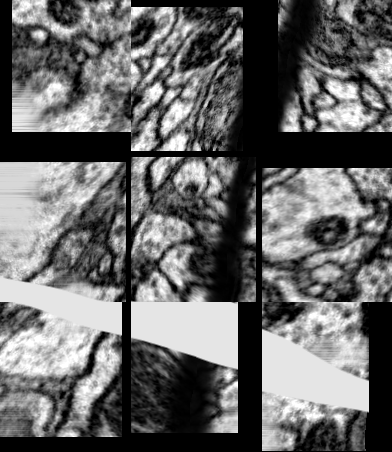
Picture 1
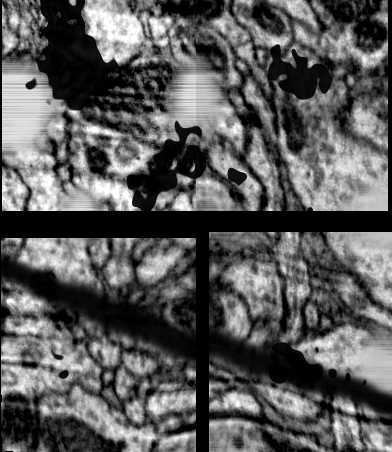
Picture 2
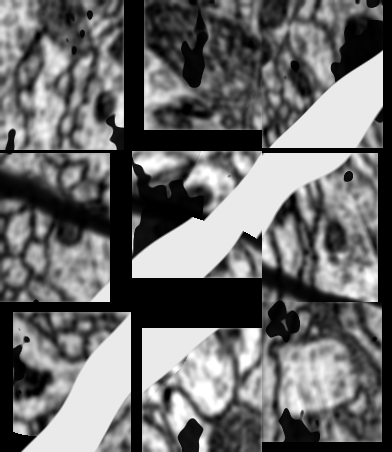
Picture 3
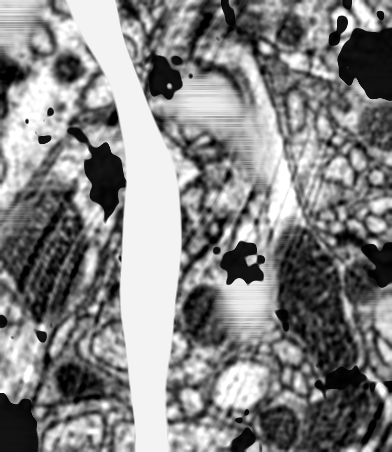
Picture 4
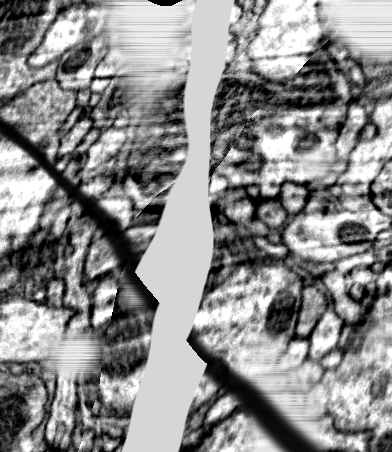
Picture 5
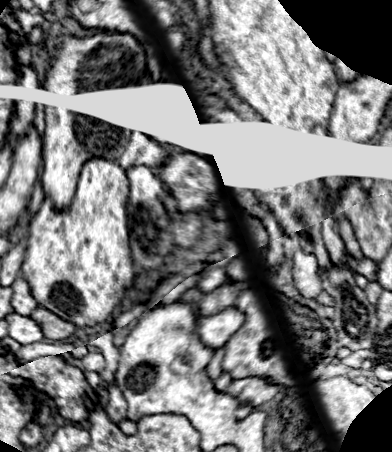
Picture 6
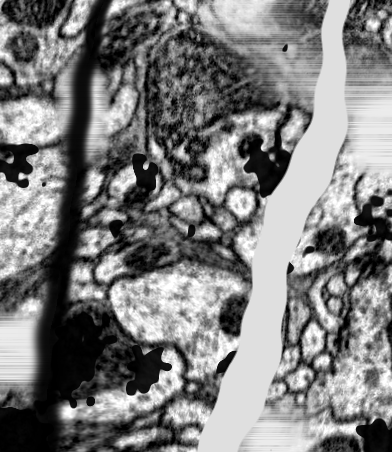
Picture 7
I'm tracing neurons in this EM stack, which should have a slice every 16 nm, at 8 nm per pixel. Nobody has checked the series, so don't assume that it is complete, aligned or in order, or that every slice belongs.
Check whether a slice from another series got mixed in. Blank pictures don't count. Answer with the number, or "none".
4

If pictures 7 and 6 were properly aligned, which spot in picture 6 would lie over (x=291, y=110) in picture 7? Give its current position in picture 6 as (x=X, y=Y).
(x=275, y=388)

